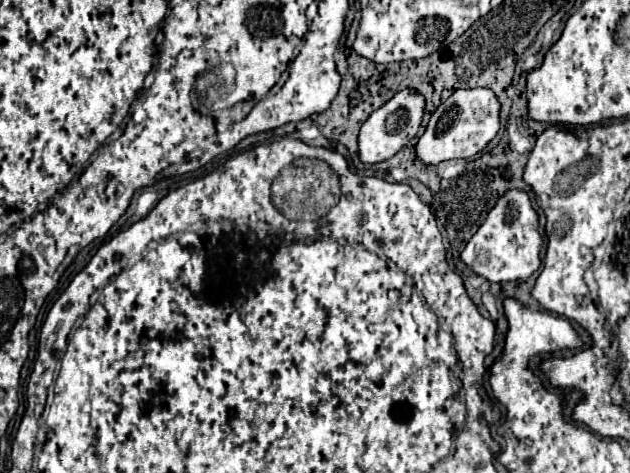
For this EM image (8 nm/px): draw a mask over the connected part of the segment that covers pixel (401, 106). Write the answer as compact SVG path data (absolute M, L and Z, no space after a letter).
M403 89L395 93L383 107L373 111L359 131L359 159L363 163L381 163L403 149L419 131L425 115L425 97L413 89Z

